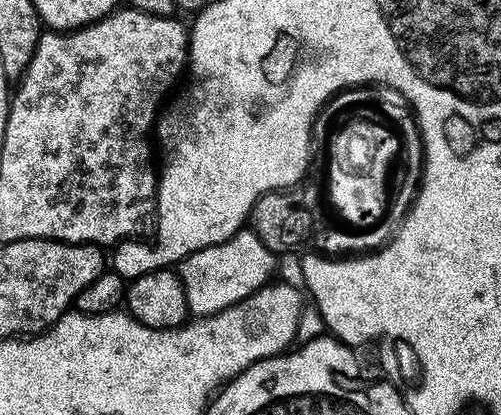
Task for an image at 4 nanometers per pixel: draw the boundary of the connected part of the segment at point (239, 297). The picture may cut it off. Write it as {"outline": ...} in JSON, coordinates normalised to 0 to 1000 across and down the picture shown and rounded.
{"outline":[[[499,549],[473,552],[469,564],[427,590],[373,612],[355,636],[355,658],[377,749],[391,761],[413,761],[491,723],[507,701],[537,687],[551,641],[543,622],[549,622],[545,605]]]}

